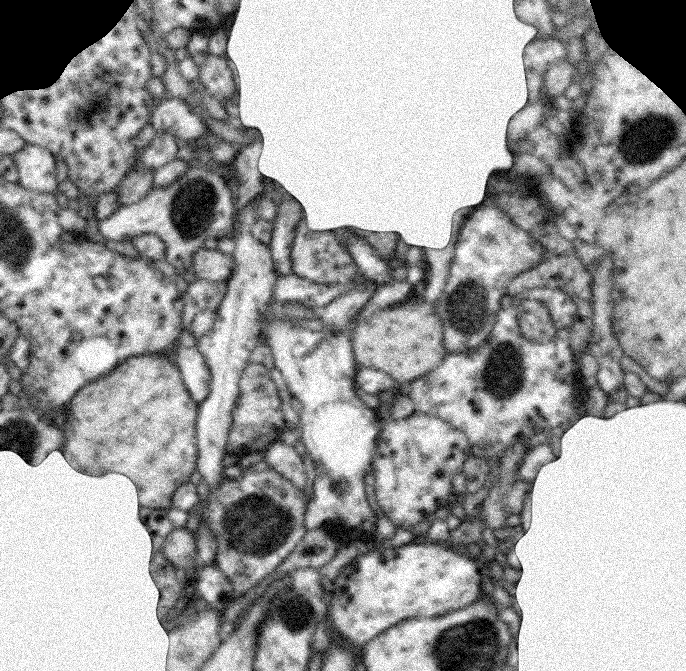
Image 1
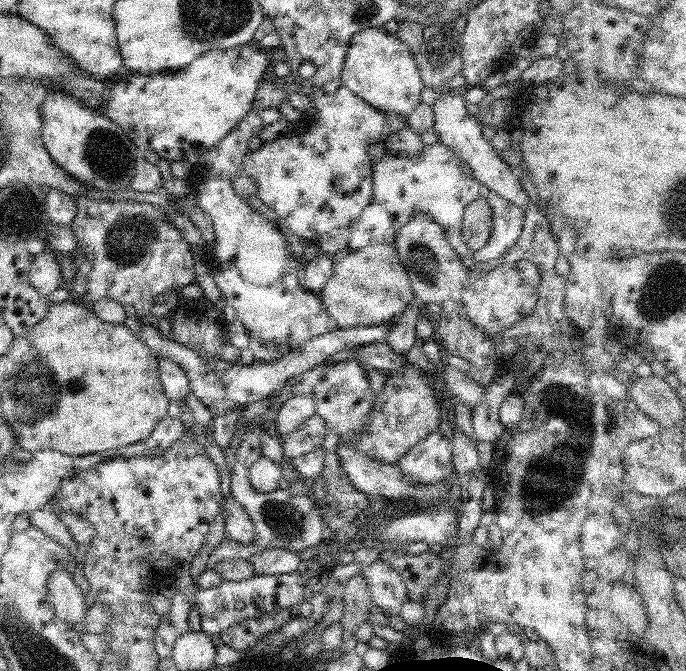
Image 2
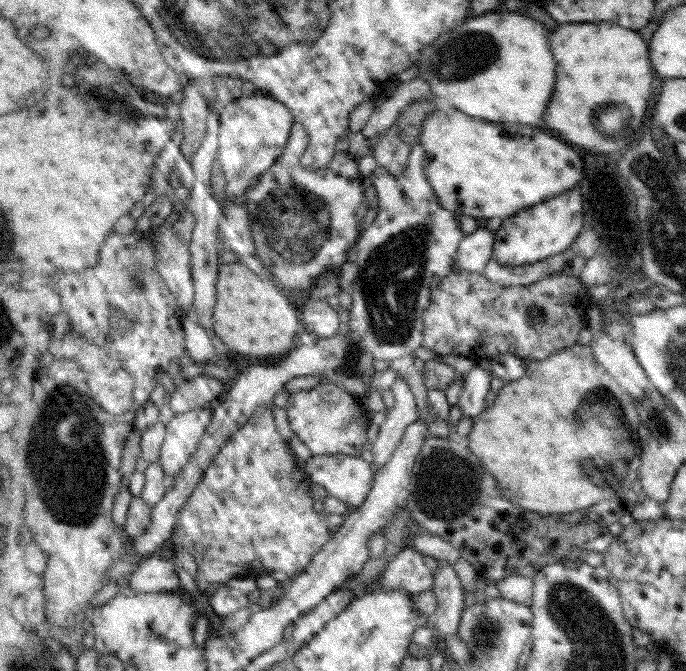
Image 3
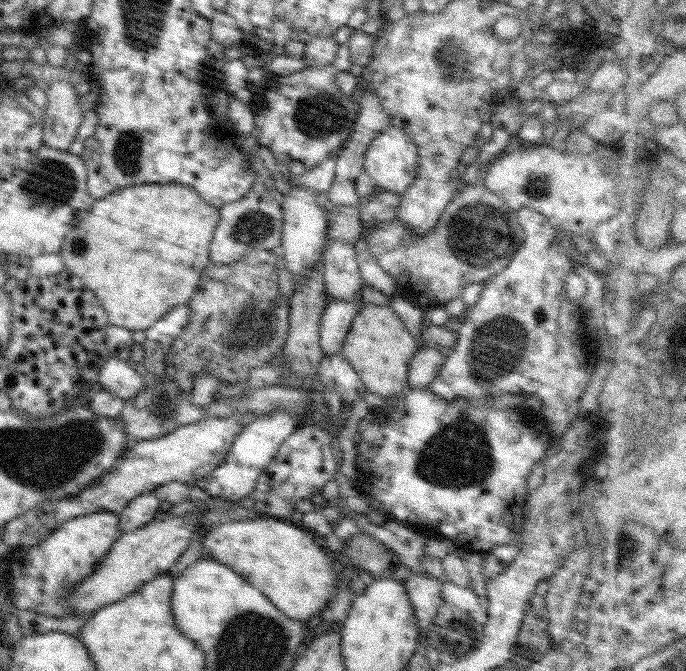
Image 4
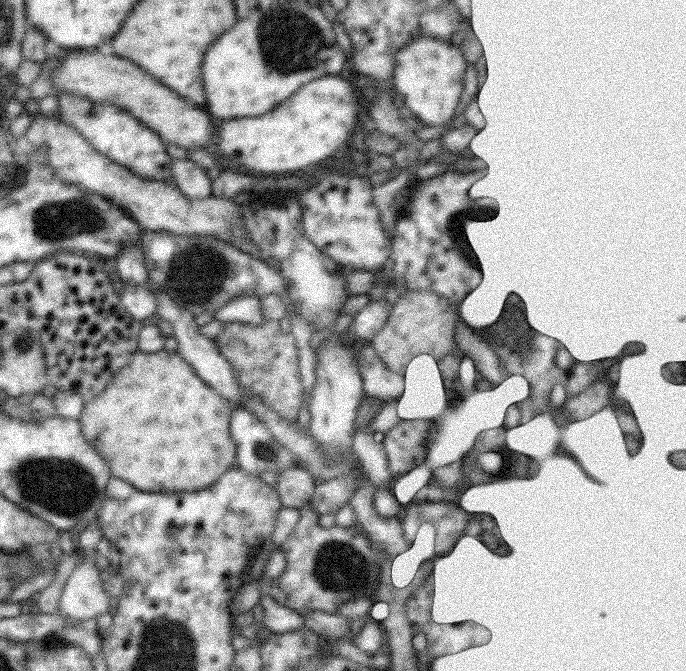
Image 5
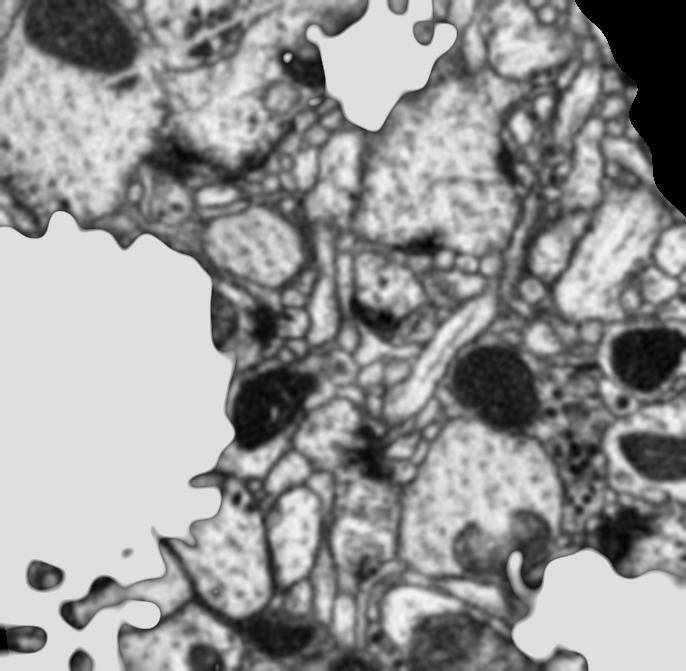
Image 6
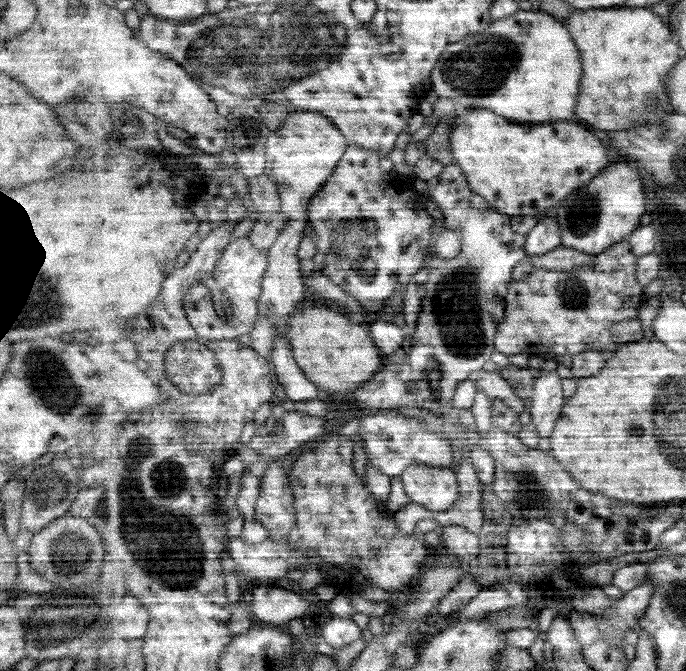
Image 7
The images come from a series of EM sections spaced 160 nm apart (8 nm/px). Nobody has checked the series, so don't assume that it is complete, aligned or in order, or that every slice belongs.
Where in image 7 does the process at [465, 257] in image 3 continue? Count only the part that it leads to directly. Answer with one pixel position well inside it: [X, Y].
[546, 237]

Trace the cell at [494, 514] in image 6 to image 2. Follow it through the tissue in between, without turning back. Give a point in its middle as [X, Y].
[108, 396]

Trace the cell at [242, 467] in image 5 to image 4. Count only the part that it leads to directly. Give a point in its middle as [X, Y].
[254, 221]

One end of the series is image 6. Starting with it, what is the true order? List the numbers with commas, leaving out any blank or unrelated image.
6, 3, 7, 2, 1, 5, 4

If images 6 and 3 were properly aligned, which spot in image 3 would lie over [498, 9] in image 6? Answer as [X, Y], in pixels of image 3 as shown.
[109, 621]

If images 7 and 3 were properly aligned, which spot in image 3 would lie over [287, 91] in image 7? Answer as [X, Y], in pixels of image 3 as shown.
[249, 58]

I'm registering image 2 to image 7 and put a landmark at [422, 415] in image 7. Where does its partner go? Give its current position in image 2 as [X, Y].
[285, 356]

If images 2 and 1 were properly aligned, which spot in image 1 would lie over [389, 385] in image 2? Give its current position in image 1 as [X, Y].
[358, 251]

